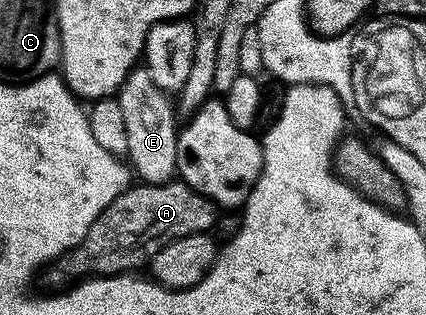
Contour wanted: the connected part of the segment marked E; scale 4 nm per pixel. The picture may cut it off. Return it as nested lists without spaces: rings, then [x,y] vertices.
[[[135,68],[118,89],[116,97],[124,115],[128,135],[125,157],[133,173],[137,177],[139,174],[142,177],[139,179],[148,186],[159,186],[171,181],[178,173],[176,144],[180,129],[176,106],[171,95],[158,87],[156,80],[152,80],[152,76],[145,68]]]

